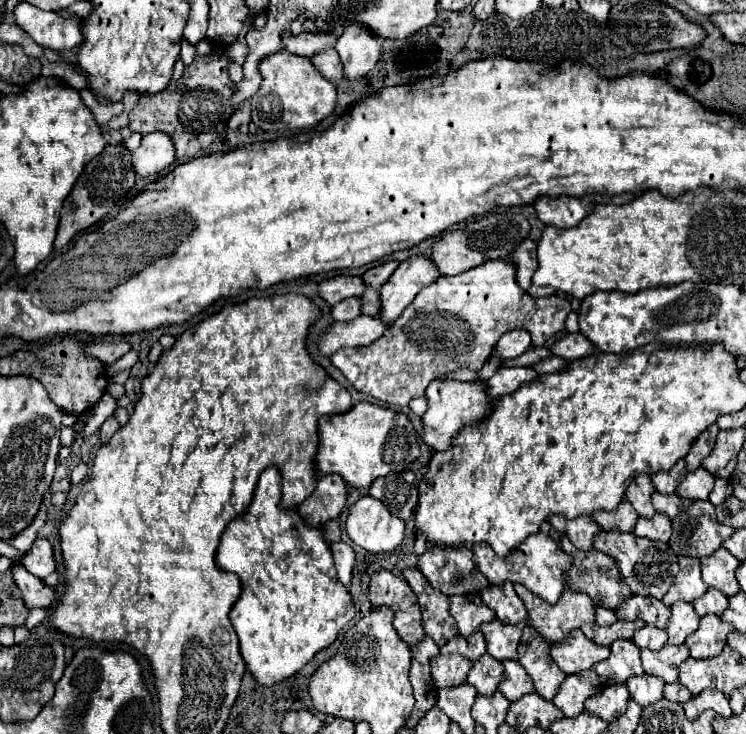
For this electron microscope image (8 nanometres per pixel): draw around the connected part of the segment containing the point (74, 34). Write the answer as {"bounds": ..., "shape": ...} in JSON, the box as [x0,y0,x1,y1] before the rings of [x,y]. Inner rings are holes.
{"bounds":[13,2,83,52],"shape":[[[19,2],[13,14],[15,24],[21,26],[39,46],[63,52],[83,42],[83,18],[79,16],[65,18],[59,12],[41,10],[27,2]]]}

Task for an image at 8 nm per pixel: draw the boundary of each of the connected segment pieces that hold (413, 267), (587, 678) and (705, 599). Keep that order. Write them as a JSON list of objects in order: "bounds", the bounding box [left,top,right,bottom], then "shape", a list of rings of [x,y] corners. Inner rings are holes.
[{"bounds":[379,256,439,322],"shape":[[[411,256],[403,260],[381,288],[383,312],[379,318],[383,322],[393,322],[413,302],[413,296],[417,296],[421,288],[429,286],[437,278],[439,268],[435,268],[427,256]]]},{"bounds":[553,670,603,718],"shape":[[[585,670],[573,676],[567,676],[565,682],[561,684],[553,704],[567,716],[567,718],[575,718],[579,716],[585,708],[585,700],[591,696],[597,696],[603,690],[603,684],[597,676],[595,670]]]},{"bounds":[693,588,727,616],"shape":[[[709,588],[701,598],[697,598],[693,602],[693,606],[695,606],[697,616],[705,616],[705,614],[721,616],[727,608],[727,596],[721,594],[719,590],[715,590],[715,588]]]}]

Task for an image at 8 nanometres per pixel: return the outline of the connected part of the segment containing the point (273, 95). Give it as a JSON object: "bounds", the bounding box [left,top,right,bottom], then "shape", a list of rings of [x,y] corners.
{"bounds":[251,50,337,130],"shape":[[[279,50],[267,56],[259,70],[263,74],[263,84],[257,94],[251,98],[251,120],[261,130],[293,130],[293,128],[315,128],[323,118],[331,116],[337,102],[335,86],[319,76],[319,70],[311,66],[311,60],[305,56],[295,56],[287,50]]]}

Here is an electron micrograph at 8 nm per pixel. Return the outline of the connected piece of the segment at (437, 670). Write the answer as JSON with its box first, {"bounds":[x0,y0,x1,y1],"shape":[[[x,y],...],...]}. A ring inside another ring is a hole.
{"bounds":[431,656,471,688],"shape":[[[435,656],[431,662],[431,676],[437,688],[453,688],[467,680],[467,674],[471,670],[471,660],[463,656]]]}

